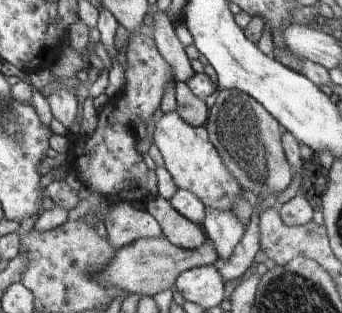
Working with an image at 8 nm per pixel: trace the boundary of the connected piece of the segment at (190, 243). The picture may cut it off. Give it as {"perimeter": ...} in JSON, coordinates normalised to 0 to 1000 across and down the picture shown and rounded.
{"perimeter":[[[474,626],[442,639],[427,671],[462,709],[477,751],[515,789],[564,799],[596,780],[596,744]]]}

